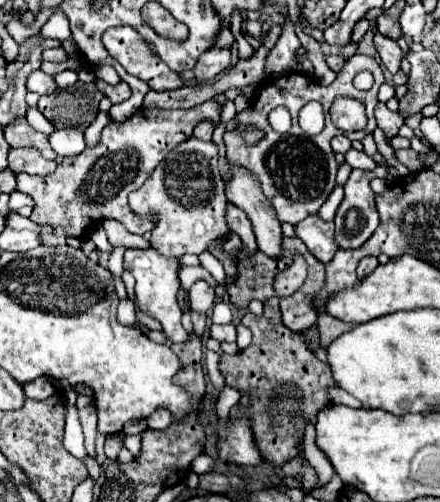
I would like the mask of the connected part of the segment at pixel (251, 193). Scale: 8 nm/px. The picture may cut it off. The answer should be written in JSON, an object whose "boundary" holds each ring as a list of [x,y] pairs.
{"boundary":[[[228,162],[230,168],[230,180],[226,180],[226,198],[228,202],[240,206],[248,220],[252,222],[252,230],[256,234],[256,242],[258,248],[268,254],[270,258],[278,258],[280,256],[280,242],[282,242],[282,230],[280,230],[280,220],[276,218],[276,212],[272,210],[272,204],[268,202],[268,198],[264,198],[264,192],[260,190],[260,182],[256,178],[252,178],[252,174],[248,174],[248,170],[244,170],[244,166],[232,166]]]}

